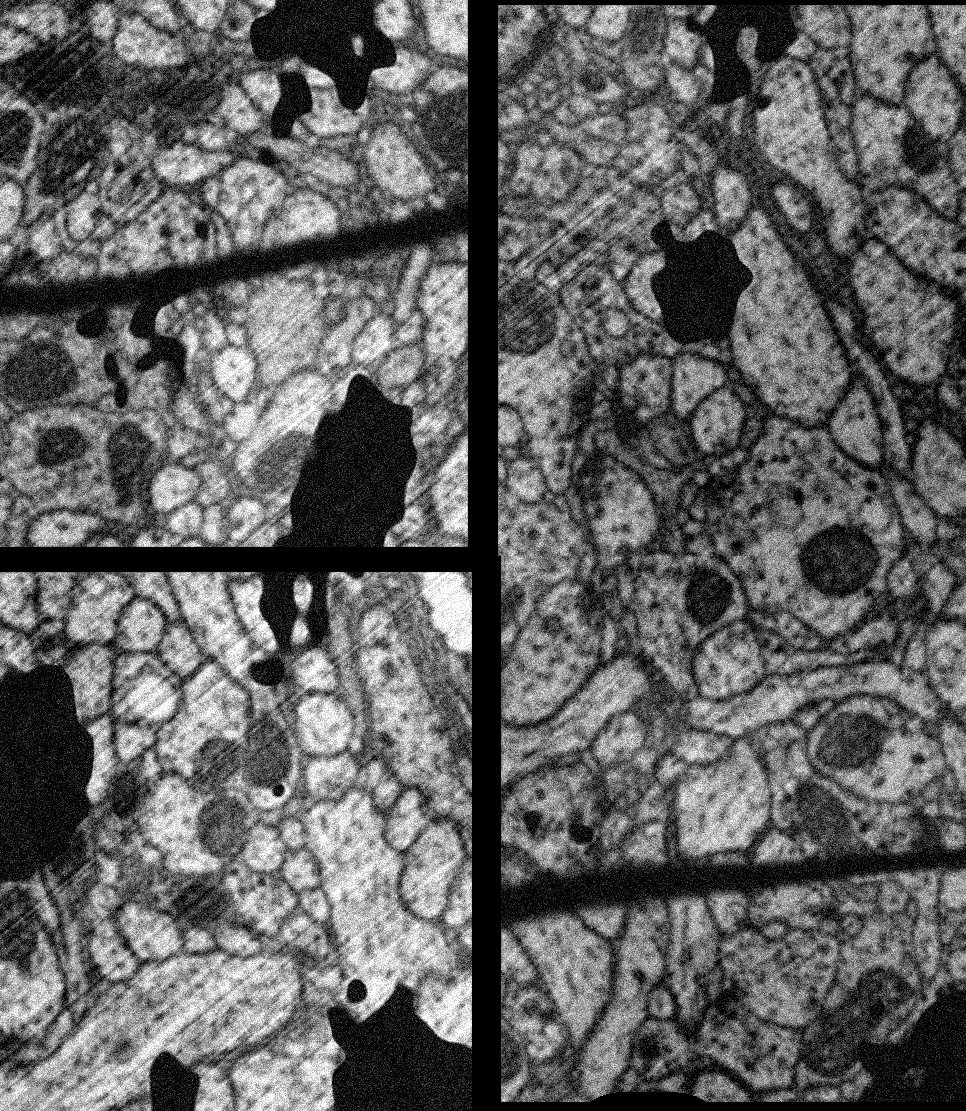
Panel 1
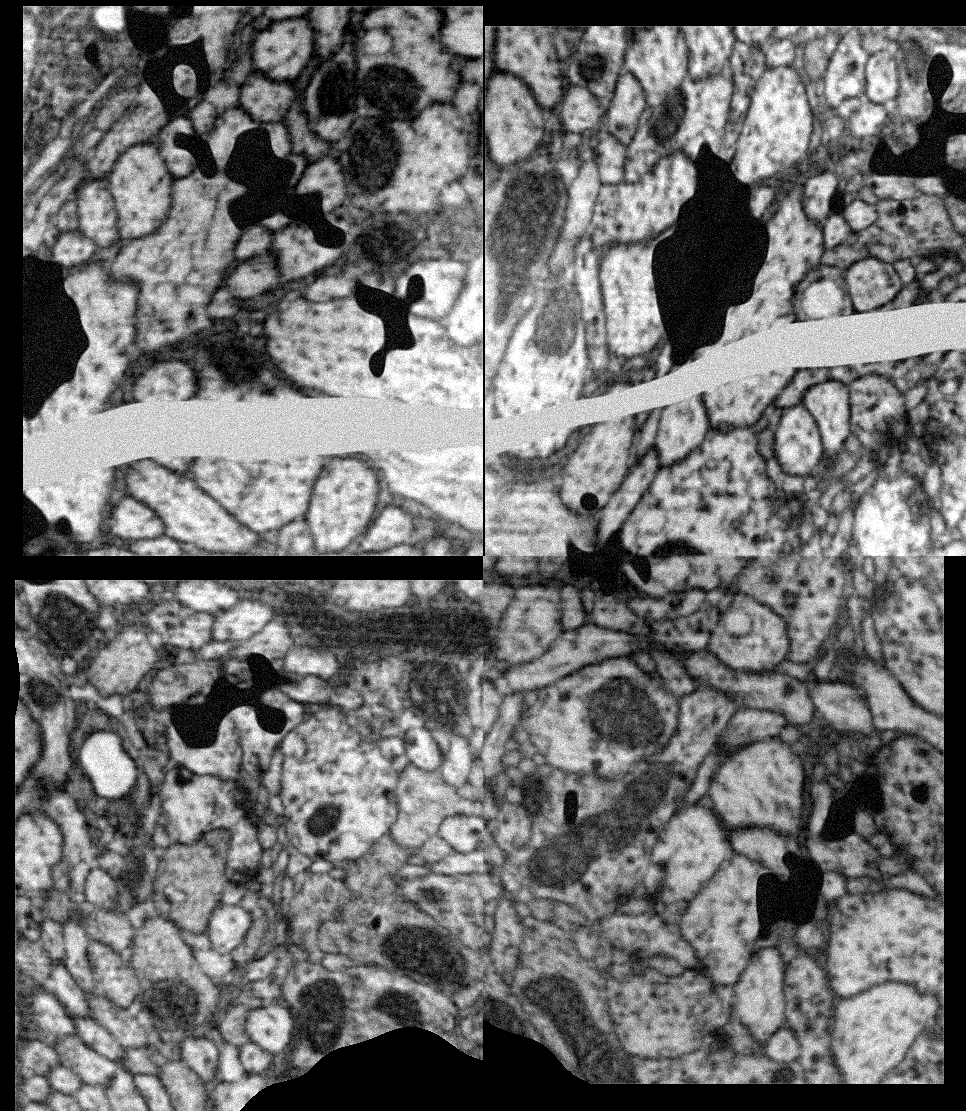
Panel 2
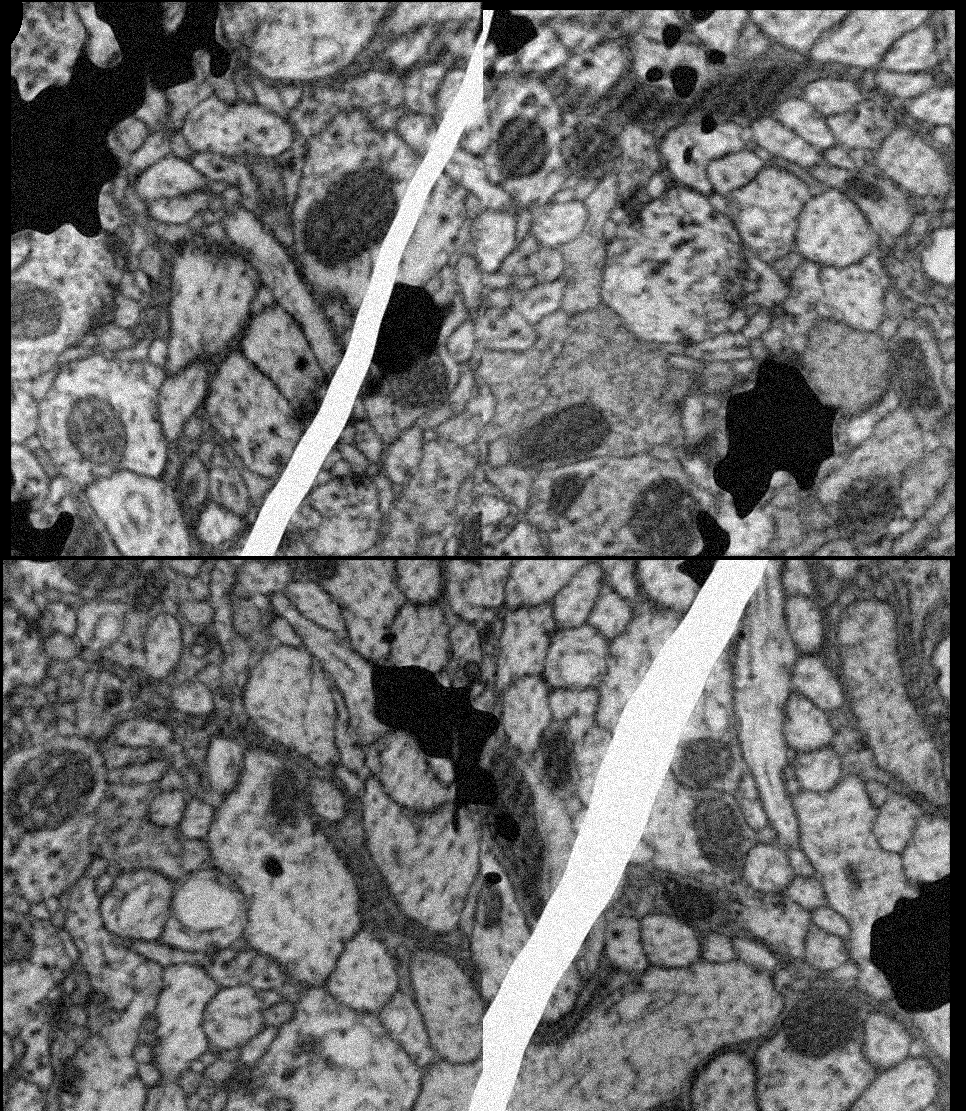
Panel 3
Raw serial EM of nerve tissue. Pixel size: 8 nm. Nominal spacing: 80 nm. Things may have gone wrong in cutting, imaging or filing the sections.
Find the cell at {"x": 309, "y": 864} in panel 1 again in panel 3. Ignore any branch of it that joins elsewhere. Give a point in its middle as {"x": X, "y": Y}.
{"x": 807, "y": 891}

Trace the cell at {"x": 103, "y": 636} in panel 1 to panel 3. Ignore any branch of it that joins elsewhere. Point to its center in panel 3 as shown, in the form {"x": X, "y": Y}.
{"x": 542, "y": 571}

